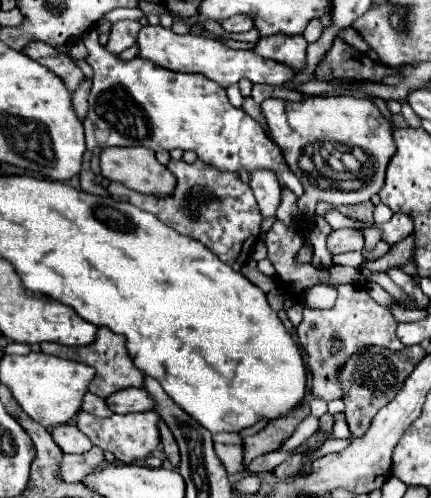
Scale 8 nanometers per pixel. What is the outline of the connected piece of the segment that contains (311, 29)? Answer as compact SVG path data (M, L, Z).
M312 20L312 22L308 22L308 26L306 26L306 30L304 30L304 38L308 40L308 42L316 42L318 38L320 38L320 34L322 34L322 24L320 24L320 20Z

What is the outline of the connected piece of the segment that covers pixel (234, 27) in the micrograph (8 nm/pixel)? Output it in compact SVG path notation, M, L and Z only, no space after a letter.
M240 14L240 16L232 16L232 18L224 20L222 28L228 32L248 32L254 28L254 20L252 20L252 16Z

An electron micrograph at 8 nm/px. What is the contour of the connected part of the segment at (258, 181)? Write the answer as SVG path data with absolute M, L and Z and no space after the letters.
M256 172L256 176L250 176L250 186L260 206L262 218L274 218L282 194L280 184L276 184L276 176L272 176L272 172Z

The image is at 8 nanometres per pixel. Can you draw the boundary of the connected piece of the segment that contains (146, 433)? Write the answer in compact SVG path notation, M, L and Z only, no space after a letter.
M86 412L78 414L78 428L92 440L94 446L100 446L106 452L112 452L118 462L134 462L150 456L160 444L158 434L158 416L156 412L136 412L136 414L112 414L108 418L98 418Z

